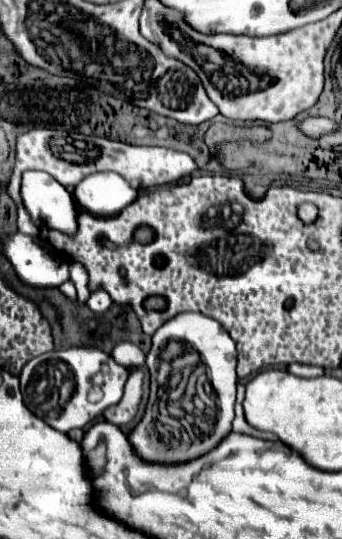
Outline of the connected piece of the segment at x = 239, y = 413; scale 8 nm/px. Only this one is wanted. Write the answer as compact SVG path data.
M237 387L237 405L235 405L233 431L235 431L235 433L247 433L247 435L251 435L251 437L259 437L259 439L267 439L267 433L265 433L265 431L259 431L259 429L251 427L251 425L245 421L245 415L243 415L243 407L241 407L241 401L243 401L243 395L239 397L239 387Z

